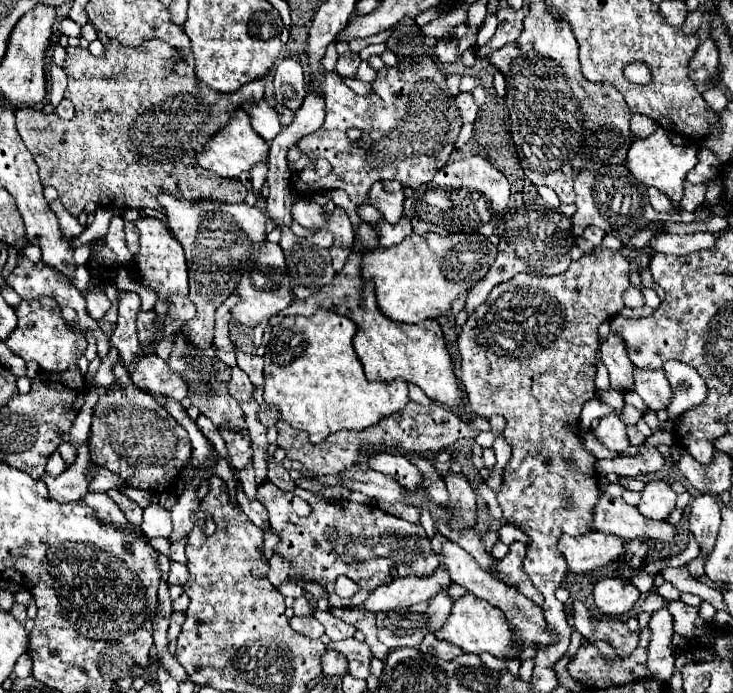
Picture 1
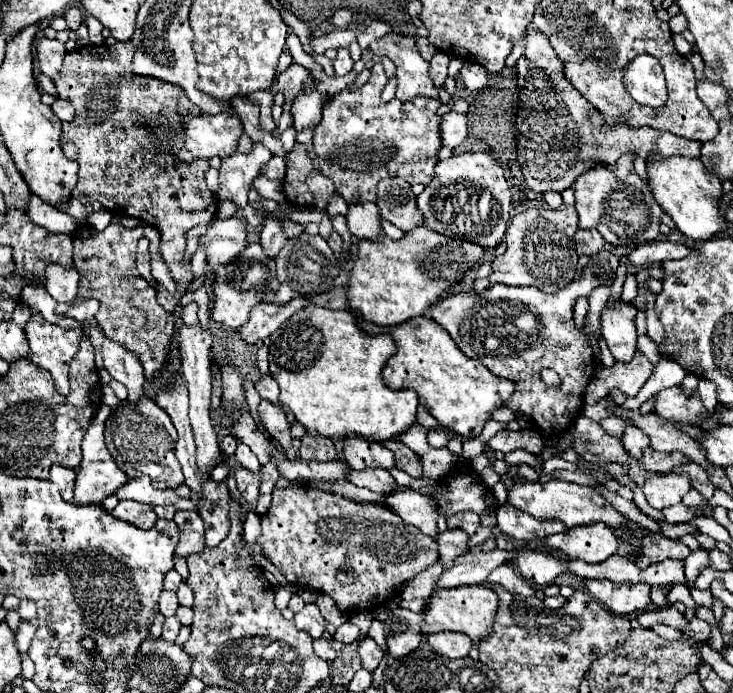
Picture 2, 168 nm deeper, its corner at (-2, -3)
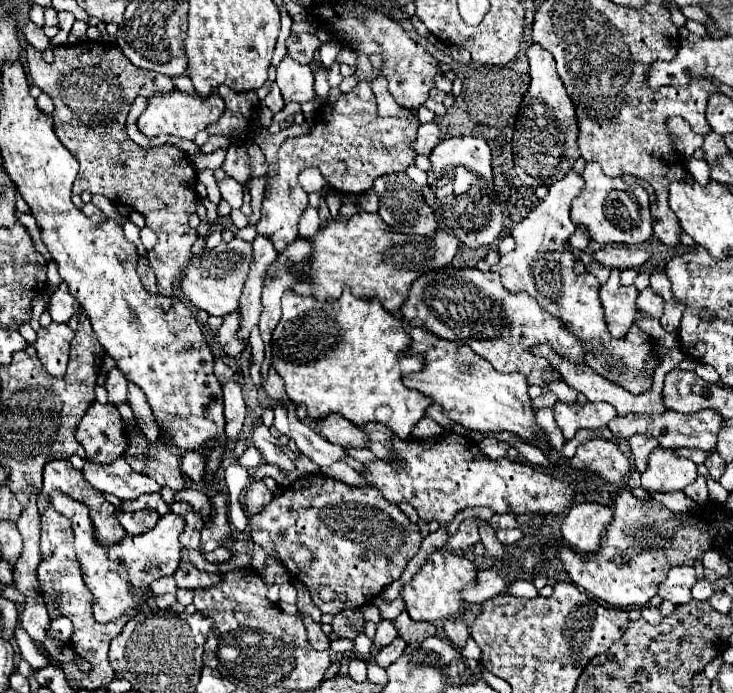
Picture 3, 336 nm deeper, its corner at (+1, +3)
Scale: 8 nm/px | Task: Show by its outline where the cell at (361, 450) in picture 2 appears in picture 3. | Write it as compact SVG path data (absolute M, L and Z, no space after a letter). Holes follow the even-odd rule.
M325 416L325 420L317 420L321 426L321 436L325 436L331 444L363 448L365 432L361 432L355 424L349 424L345 416Z

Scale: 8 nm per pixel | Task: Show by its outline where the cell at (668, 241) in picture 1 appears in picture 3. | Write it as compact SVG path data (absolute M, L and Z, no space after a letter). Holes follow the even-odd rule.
M607 246L601 248L599 252L593 254L593 262L605 268L637 268L641 266L645 260L651 258L651 252L647 248L637 248L637 246Z

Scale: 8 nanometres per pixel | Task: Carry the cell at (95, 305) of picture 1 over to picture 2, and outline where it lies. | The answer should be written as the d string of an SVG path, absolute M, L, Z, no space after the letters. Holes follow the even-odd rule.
M84 300L80 306L70 308L68 316L74 318L74 320L78 320L78 322L88 322L88 320L92 320L96 316L98 308L100 308L98 300Z

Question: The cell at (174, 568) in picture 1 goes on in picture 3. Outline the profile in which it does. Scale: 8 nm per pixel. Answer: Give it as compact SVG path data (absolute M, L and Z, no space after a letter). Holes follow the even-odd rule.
M167 576L167 578L159 578L159 580L155 580L155 582L151 584L151 590L153 590L153 594L155 594L155 596L165 594L165 592L175 594L175 592L177 592L177 586L175 586L173 576Z

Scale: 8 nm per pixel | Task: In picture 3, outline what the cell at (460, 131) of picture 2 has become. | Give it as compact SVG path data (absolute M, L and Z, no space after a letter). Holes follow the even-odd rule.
M435 122L421 124L417 130L417 138L413 140L413 150L417 154L431 154L431 150L437 146L441 138L443 138L443 132Z

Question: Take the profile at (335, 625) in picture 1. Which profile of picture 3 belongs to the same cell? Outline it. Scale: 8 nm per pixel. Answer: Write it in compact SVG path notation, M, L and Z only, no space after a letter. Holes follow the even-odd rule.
M343 608L341 612L337 612L333 616L333 632L339 638L349 638L355 640L355 636L365 632L365 618L363 618L363 610L361 608Z

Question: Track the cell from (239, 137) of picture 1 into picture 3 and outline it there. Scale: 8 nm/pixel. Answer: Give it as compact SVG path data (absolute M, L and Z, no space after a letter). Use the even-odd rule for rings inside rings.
M179 90L161 92L161 94L157 94L157 96L153 96L153 98L147 100L147 108L139 116L137 126L149 138L159 136L159 134L173 134L173 136L179 136L179 138L193 140L197 132L201 132L201 130L207 128L207 124L217 122L221 118L223 110L225 110L223 98L217 92L209 94L207 98L201 98L199 94L179 92Z

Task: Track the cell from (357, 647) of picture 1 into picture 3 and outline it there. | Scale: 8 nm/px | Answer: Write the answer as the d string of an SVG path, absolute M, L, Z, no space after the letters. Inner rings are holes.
M381 620L381 622L377 624L377 634L375 634L375 638L373 638L373 644L375 644L377 648L383 648L383 646L391 644L397 636L399 636L399 630L397 630L395 622Z

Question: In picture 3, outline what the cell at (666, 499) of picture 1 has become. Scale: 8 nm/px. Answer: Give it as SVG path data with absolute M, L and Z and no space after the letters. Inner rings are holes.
M657 446L649 454L649 466L641 474L641 486L645 490L683 490L687 484L695 482L697 464L687 458L679 458L675 450Z

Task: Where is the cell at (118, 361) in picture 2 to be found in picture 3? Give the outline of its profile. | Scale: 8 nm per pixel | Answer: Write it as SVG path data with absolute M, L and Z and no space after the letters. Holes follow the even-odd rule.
M129 382L129 406L133 408L135 412L135 418L137 418L137 424L141 428L141 432L151 440L151 442L157 442L161 432L159 432L159 426L153 418L153 412L151 412L151 406L145 398L145 394L141 392L141 388L137 388L133 382Z

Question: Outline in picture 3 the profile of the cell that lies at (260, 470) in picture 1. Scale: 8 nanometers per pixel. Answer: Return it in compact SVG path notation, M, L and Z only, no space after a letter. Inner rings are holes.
M263 480L251 482L251 484L245 488L243 506L245 506L245 512L247 512L249 516L261 512L261 508L265 508L265 504L269 504L269 500L273 500L273 494L271 494L271 490L267 490L267 486L263 484Z

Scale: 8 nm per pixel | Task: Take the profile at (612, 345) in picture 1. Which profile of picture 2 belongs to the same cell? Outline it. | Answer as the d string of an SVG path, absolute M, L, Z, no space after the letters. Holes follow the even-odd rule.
M626 302L606 306L602 312L602 336L616 362L630 362L636 354L634 316L636 308Z

